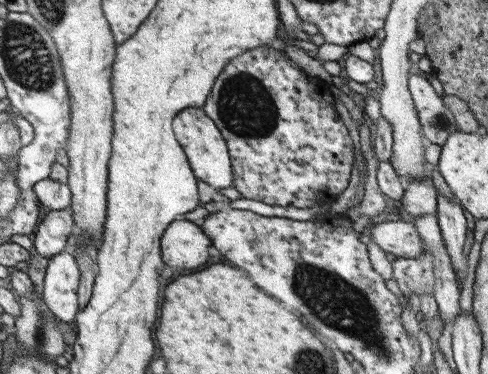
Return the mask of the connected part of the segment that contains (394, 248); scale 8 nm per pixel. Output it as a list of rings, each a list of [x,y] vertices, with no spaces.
[[[383,222],[371,228],[373,242],[397,257],[415,258],[424,252],[423,239],[412,222]]]

